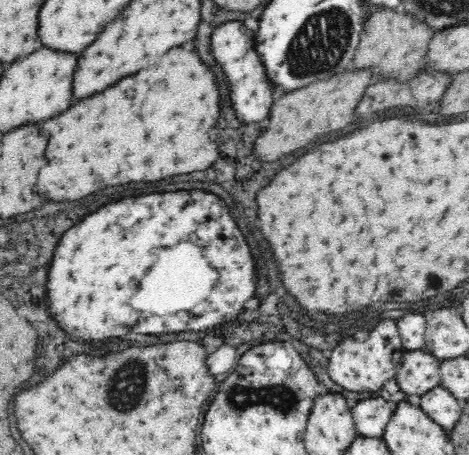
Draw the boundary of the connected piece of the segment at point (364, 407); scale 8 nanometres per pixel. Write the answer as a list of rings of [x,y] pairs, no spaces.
[[[368,397],[358,400],[352,407],[355,429],[358,434],[368,436],[368,438],[378,438],[384,434],[386,424],[392,416],[394,406],[390,406],[383,397]]]

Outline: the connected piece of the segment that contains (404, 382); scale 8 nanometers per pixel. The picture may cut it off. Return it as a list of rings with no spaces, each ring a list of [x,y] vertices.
[[[421,349],[406,352],[398,368],[395,379],[399,388],[406,394],[422,395],[441,385],[439,361],[427,351]]]

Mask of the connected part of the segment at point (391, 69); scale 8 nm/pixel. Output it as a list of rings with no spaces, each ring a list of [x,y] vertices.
[[[378,7],[376,12],[370,14],[370,18],[364,24],[364,34],[360,38],[358,50],[356,50],[356,56],[354,56],[354,66],[356,68],[376,68],[378,66],[382,70],[382,77],[390,77],[402,82],[415,78],[424,70],[427,63],[428,47],[436,30],[432,30],[432,27],[424,24],[424,22],[418,22],[418,18],[414,18],[410,14],[402,14],[402,12],[405,11]]]

